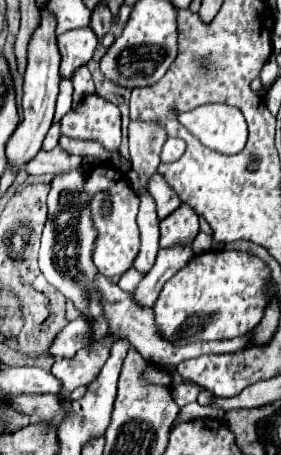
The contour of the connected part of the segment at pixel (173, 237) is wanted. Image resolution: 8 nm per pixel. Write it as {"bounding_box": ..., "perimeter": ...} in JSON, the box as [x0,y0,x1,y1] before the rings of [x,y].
{"bounding_box":[160,204,198,248],"perimeter":[[[182,204],[174,214],[160,222],[160,248],[188,246],[198,234],[198,214]]]}

